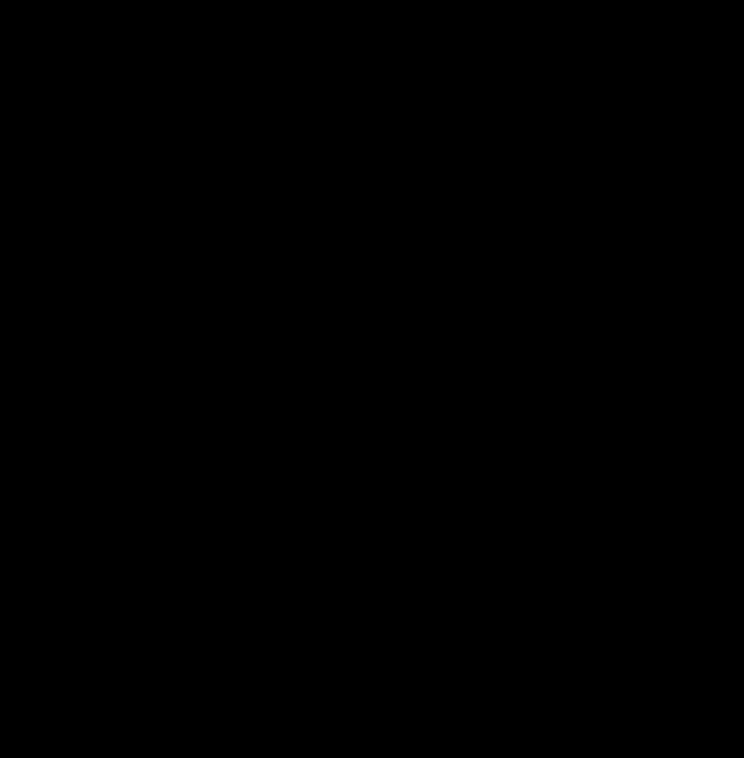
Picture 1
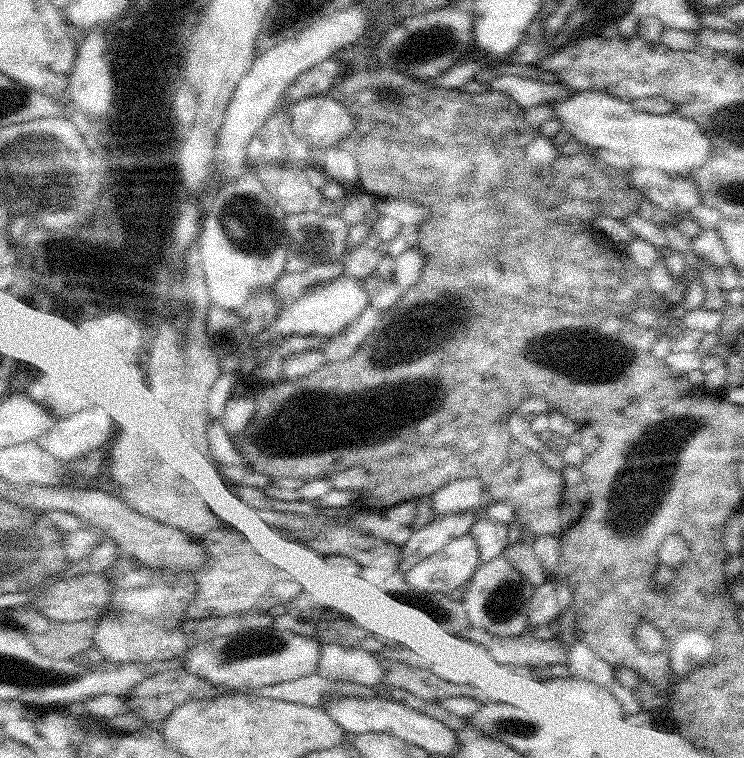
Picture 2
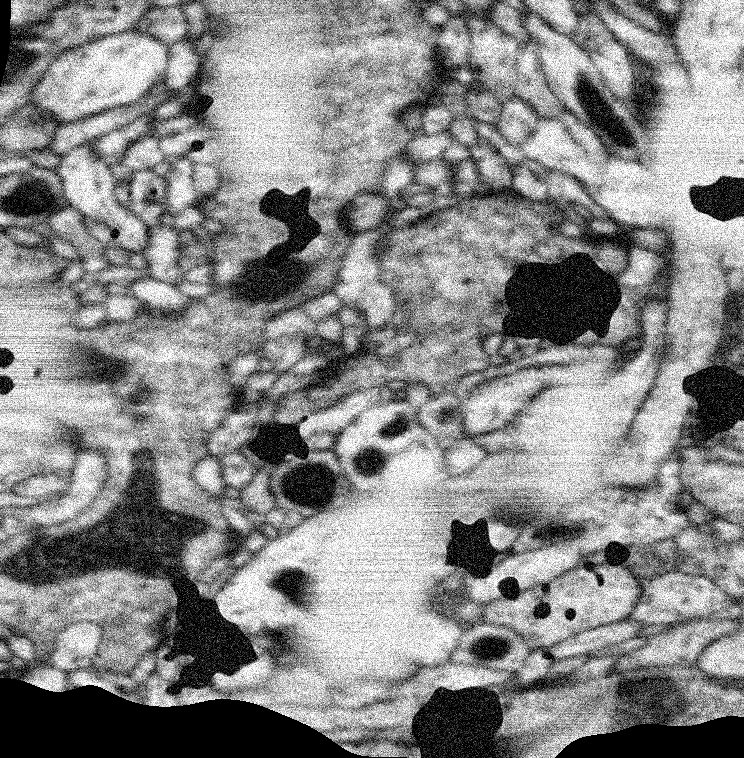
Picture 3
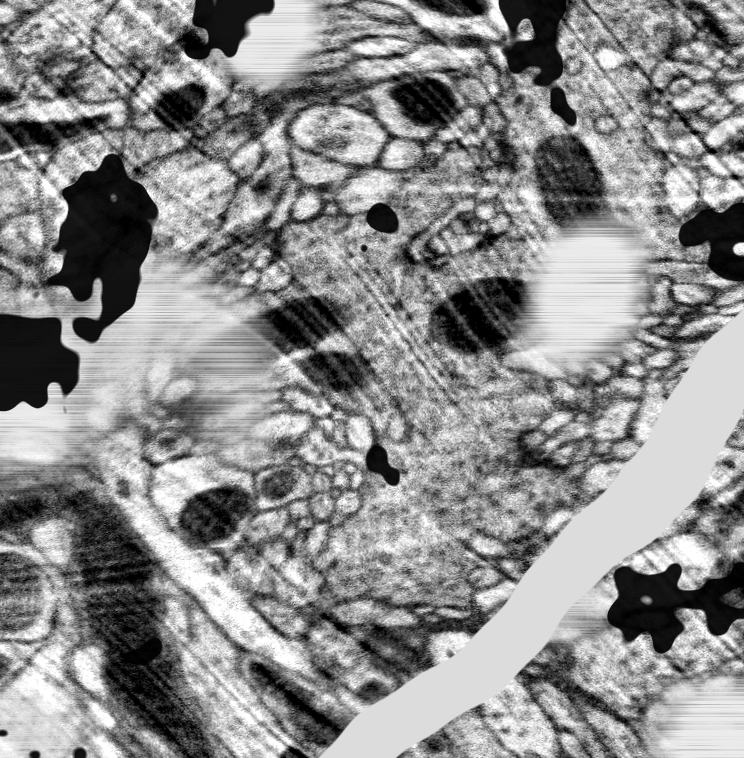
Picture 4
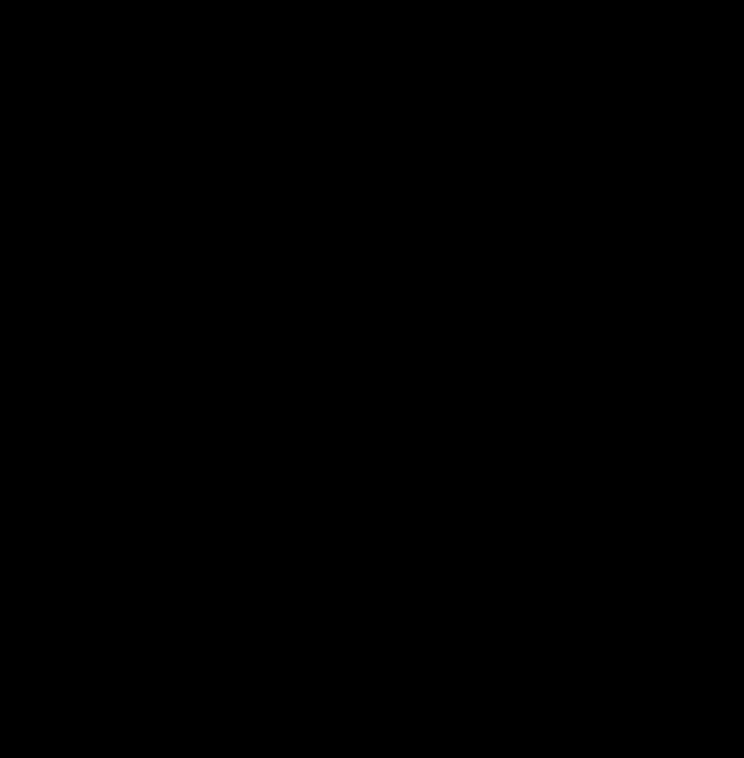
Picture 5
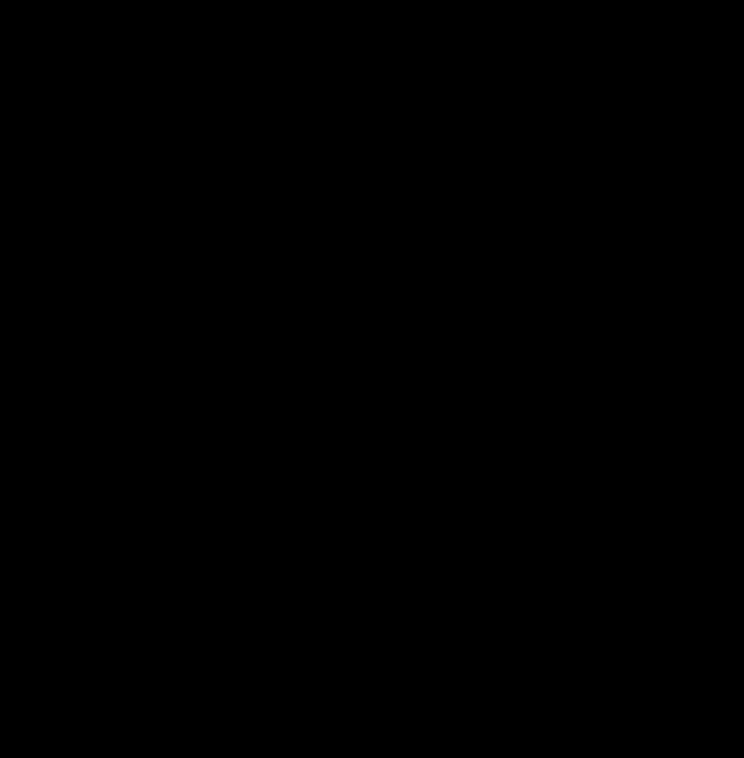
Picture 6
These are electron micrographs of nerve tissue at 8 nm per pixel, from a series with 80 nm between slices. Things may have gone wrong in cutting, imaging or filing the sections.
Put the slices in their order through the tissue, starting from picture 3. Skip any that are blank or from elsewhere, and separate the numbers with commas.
3, 4, 2

